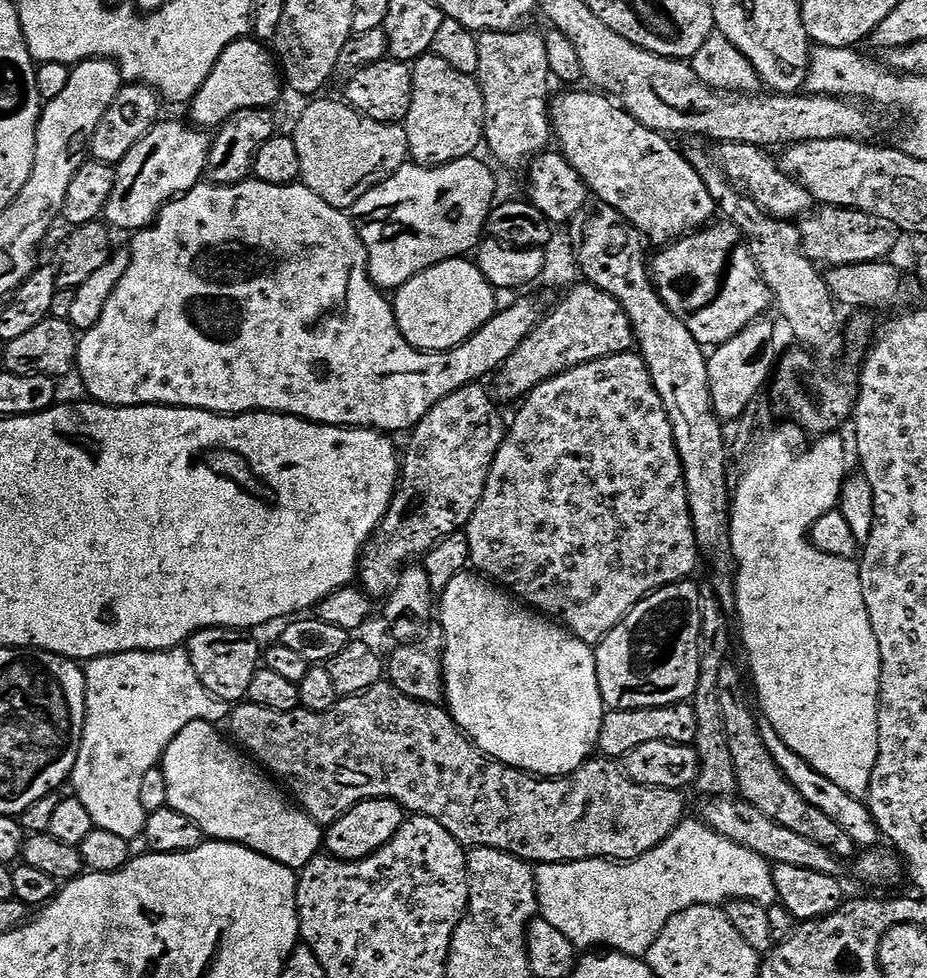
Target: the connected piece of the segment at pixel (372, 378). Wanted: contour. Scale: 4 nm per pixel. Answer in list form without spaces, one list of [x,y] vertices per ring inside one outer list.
[[[249,178],[243,180],[241,184],[231,184],[230,186],[222,186],[221,184],[210,184],[201,182],[195,188],[191,188],[184,195],[171,200],[167,206],[160,211],[160,215],[152,221],[146,228],[141,228],[139,232],[131,237],[132,248],[130,247],[130,255],[128,257],[128,265],[126,272],[122,274],[122,280],[118,282],[118,286],[114,286],[114,294],[110,294],[110,302],[106,302],[106,310],[102,310],[102,318],[98,318],[98,322],[89,332],[83,333],[79,337],[80,349],[76,355],[76,366],[78,369],[78,377],[84,383],[84,388],[89,392],[91,399],[98,404],[108,404],[111,408],[136,408],[139,404],[163,404],[169,408],[201,408],[203,412],[218,412],[221,414],[239,414],[242,412],[280,412],[283,416],[297,416],[303,420],[309,420],[315,424],[329,424],[335,428],[374,428],[377,432],[385,434],[397,434],[396,432],[407,433],[422,422],[422,418],[426,418],[426,414],[430,414],[430,410],[434,410],[434,406],[438,406],[438,402],[442,402],[442,398],[450,398],[450,394],[454,394],[454,390],[462,390],[467,384],[474,384],[483,381],[483,376],[491,377],[500,371],[501,366],[506,362],[506,358],[510,358],[510,354],[514,354],[514,350],[518,350],[518,346],[535,330],[537,324],[542,319],[542,311],[532,300],[516,300],[509,308],[501,307],[496,315],[489,318],[468,340],[463,340],[461,344],[456,344],[450,350],[445,352],[422,352],[415,348],[410,342],[406,342],[406,338],[402,334],[402,330],[396,321],[396,313],[393,305],[390,303],[383,291],[377,288],[376,283],[368,276],[368,255],[366,254],[366,246],[362,242],[360,232],[349,213],[343,208],[335,208],[330,206],[330,202],[322,202],[322,198],[318,198],[318,194],[314,194],[314,190],[305,188],[303,183],[297,182],[287,184],[286,186],[270,186],[266,182]]]

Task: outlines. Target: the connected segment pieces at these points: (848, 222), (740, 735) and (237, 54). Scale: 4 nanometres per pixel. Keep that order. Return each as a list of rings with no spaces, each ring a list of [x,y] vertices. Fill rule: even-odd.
[[[831,206],[817,207],[817,212],[805,215],[798,224],[798,235],[804,249],[805,256],[811,258],[818,266],[846,266],[847,264],[861,264],[862,262],[884,262],[889,259],[892,247],[896,244],[897,233],[882,220],[875,220],[870,214],[859,212],[853,208],[834,208]]]
[[[725,662],[722,670],[718,670],[718,702],[722,706],[722,722],[726,722],[726,742],[730,742],[730,758],[734,758],[736,792],[750,806],[762,810],[766,818],[774,818],[778,826],[786,826],[786,830],[794,830],[794,834],[802,834],[802,838],[810,838],[810,842],[818,842],[818,846],[831,848],[837,857],[851,857],[854,845],[850,838],[846,838],[842,826],[826,818],[822,810],[810,806],[810,802],[806,802],[806,798],[802,798],[802,794],[798,794],[798,790],[794,790],[790,782],[786,782],[782,770],[778,770],[774,758],[770,758],[770,750],[766,750],[766,742],[762,742],[760,720],[750,699],[745,673],[741,672],[732,662]]]
[[[244,37],[235,40],[222,52],[215,63],[214,70],[210,72],[210,77],[202,84],[202,89],[195,95],[189,103],[188,110],[192,117],[191,121],[200,128],[217,128],[229,119],[234,113],[244,109],[270,108],[280,96],[280,86],[282,90],[282,73],[275,55],[261,41],[251,37]]]

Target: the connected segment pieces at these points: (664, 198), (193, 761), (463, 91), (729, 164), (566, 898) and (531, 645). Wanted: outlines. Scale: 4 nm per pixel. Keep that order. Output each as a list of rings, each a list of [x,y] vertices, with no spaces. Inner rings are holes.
[[[580,90],[565,91],[568,93],[557,104],[555,101],[551,105],[552,127],[558,144],[560,140],[559,151],[571,162],[574,170],[578,170],[588,185],[589,193],[595,199],[597,196],[601,205],[618,210],[640,231],[641,236],[651,243],[653,240],[656,246],[667,246],[681,236],[703,229],[713,219],[711,216],[717,215],[718,209],[714,198],[710,198],[710,190],[706,190],[706,182],[688,161],[687,155],[668,141],[671,139],[667,135],[642,126],[615,99],[599,91],[576,91]]]
[[[195,720],[180,730],[164,751],[160,767],[166,778],[168,807],[198,823],[209,839],[242,844],[252,852],[270,857],[295,872],[304,868],[323,847],[323,827],[312,820],[299,805],[290,800],[286,802],[281,787],[218,731],[220,730],[213,724]]]
[[[431,54],[418,57],[411,69],[410,114],[406,114],[402,122],[408,139],[409,157],[426,168],[437,168],[473,155],[477,151],[475,148],[481,147],[484,139],[484,99],[479,80],[475,76],[467,76],[454,70],[454,66],[449,66],[443,58]]]
[[[730,140],[719,145],[718,164],[733,184],[739,186],[751,196],[762,210],[766,210],[775,220],[795,221],[809,211],[810,197],[807,189],[797,177],[784,171],[781,161],[756,144],[744,144],[741,140]],[[808,208],[808,209],[807,209]],[[796,216],[796,217],[795,217]]]
[[[686,818],[654,850],[636,860],[613,862],[611,860],[583,860],[565,864],[536,864],[536,893],[540,903],[538,912],[550,926],[562,930],[566,938],[580,950],[611,950],[624,956],[644,958],[670,918],[699,904],[723,906],[729,900],[753,900],[765,906],[777,903],[773,865],[766,858],[722,838],[709,828],[703,819]]]
[[[465,570],[462,574],[458,574],[458,578],[454,578],[454,582],[450,582],[450,586],[446,586],[444,592],[439,593],[438,596],[438,622],[444,631],[444,698],[448,713],[452,715],[452,721],[457,724],[460,731],[484,753],[489,756],[491,760],[502,762],[511,768],[521,768],[524,772],[530,772],[537,778],[551,778],[554,776],[569,776],[574,770],[578,770],[584,765],[586,761],[597,751],[596,743],[598,742],[598,734],[602,730],[602,718],[606,711],[604,706],[604,699],[598,690],[598,674],[596,673],[596,653],[593,645],[582,642],[574,633],[569,632],[567,628],[561,626],[559,623],[553,622],[549,617],[543,614],[537,614],[531,607],[525,606],[517,597],[509,594],[503,587],[497,586],[493,581],[485,578],[480,574],[473,574],[471,571]]]

